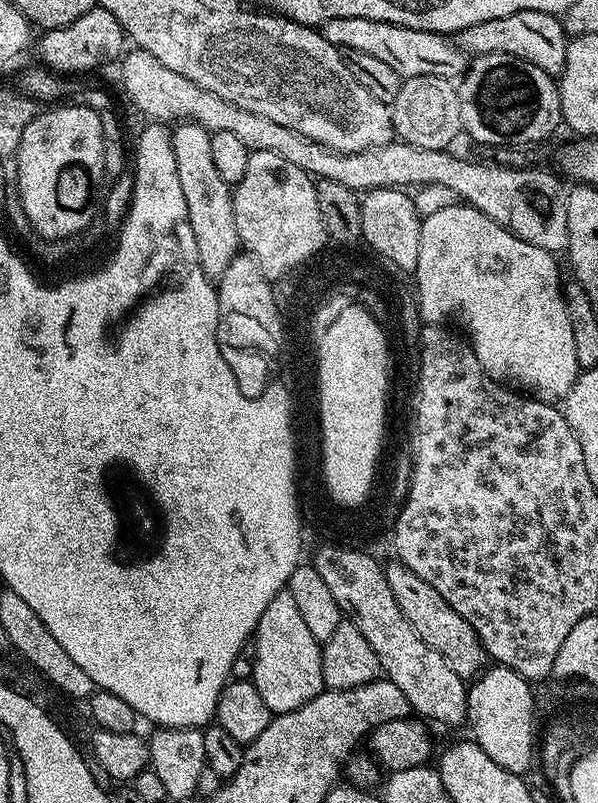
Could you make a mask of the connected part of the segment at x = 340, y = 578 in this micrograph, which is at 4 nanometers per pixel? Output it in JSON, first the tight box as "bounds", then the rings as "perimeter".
{"bounds":[316,544,468,728],"perimeter":[[[332,544],[317,550],[316,569],[322,574],[322,582],[330,586],[330,594],[334,594],[334,602],[338,602],[341,613],[358,626],[362,638],[370,642],[370,650],[374,650],[378,658],[381,673],[406,694],[408,707],[417,717],[433,725],[445,724],[448,728],[463,725],[468,719],[468,684],[454,674],[447,662],[418,638],[414,626],[406,622],[406,614],[402,614],[398,602],[394,602],[381,561],[359,552],[356,549],[359,547]]]}

